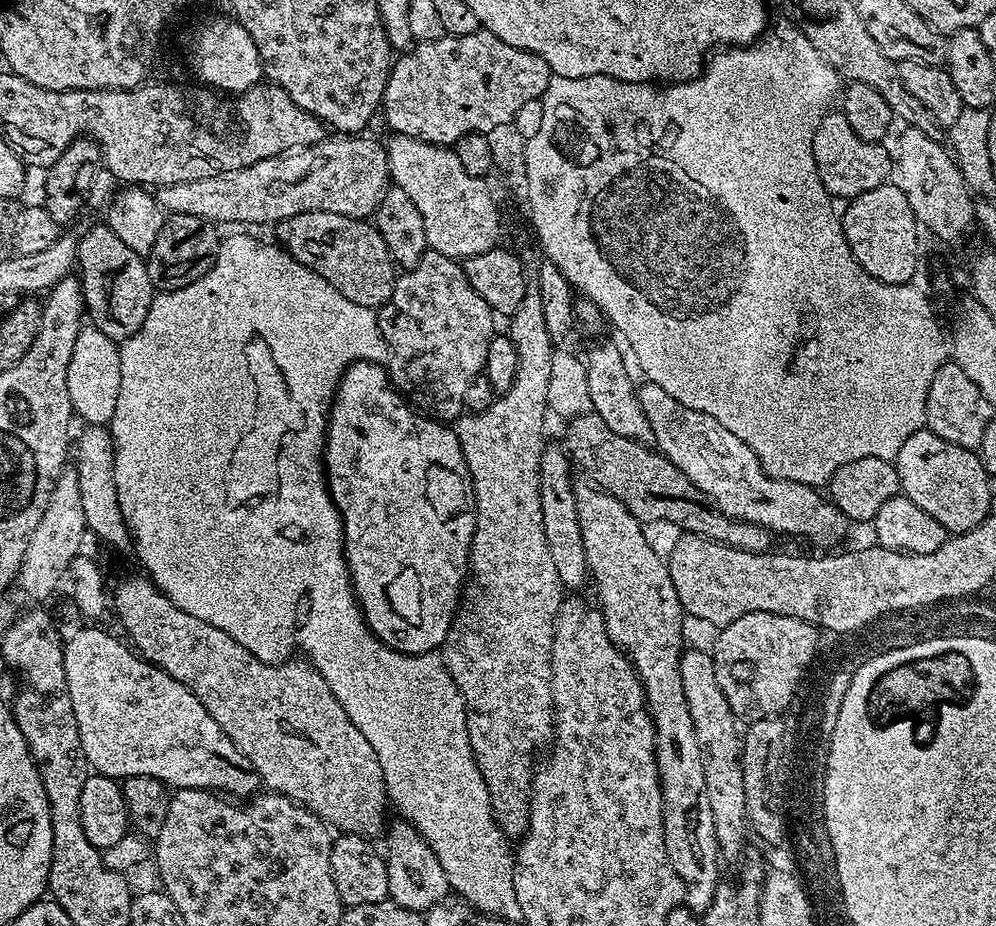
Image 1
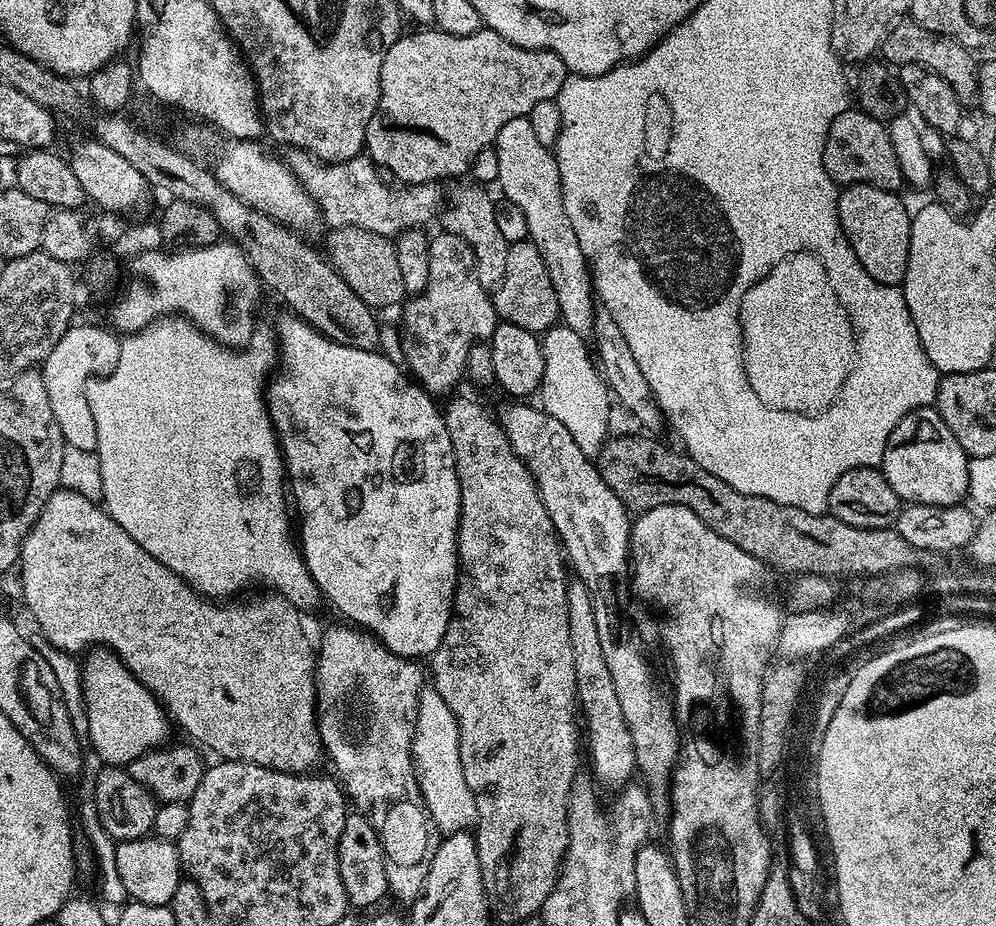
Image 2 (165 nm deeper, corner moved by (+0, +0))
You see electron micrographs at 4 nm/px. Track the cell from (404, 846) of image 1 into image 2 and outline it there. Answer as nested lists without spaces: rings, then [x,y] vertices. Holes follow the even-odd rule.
[[[339,623],[325,630],[320,644],[318,640],[316,707],[320,742],[327,759],[329,756],[336,767],[335,775],[351,807],[359,815],[368,817],[370,826],[374,826],[382,842],[391,899],[401,900],[404,906],[410,906],[422,894],[426,874],[430,874],[430,862],[434,862],[434,854],[442,839],[430,818],[430,810],[420,793],[416,768],[412,764],[412,740],[416,736],[418,702],[426,684],[426,672],[416,665],[419,663],[415,659],[391,652],[371,632],[359,626]]]

